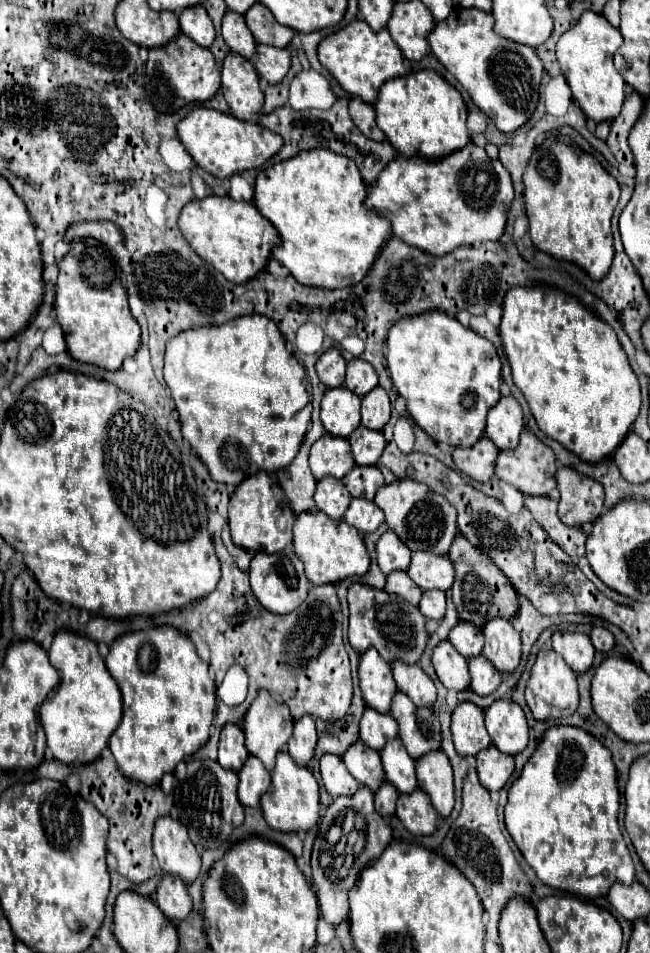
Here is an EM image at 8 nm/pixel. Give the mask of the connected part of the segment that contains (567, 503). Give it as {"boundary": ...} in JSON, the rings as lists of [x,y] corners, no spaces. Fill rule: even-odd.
{"boundary":[[[566,465],[556,471],[556,481],[560,491],[558,515],[566,525],[580,527],[602,515],[604,487],[598,481]]]}

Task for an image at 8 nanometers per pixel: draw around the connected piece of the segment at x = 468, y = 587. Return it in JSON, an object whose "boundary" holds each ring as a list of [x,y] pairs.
{"boundary":[[[462,535],[454,537],[448,559],[454,565],[452,601],[460,613],[460,619],[472,621],[474,625],[482,627],[484,621],[490,621],[492,617],[510,619],[516,613],[516,609],[518,609],[516,591],[512,591],[508,577],[504,577],[504,573],[480,549],[470,545]]]}

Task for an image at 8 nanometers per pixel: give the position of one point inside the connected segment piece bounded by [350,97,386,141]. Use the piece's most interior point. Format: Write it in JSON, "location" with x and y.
{"location":[362,114]}

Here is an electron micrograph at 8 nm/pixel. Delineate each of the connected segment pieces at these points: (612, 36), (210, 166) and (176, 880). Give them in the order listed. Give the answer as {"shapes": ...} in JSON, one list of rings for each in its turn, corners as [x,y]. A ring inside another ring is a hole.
{"shapes":[[[[584,11],[578,23],[572,29],[568,29],[556,45],[556,57],[572,89],[574,101],[580,105],[586,117],[596,123],[616,119],[622,109],[626,83],[612,63],[614,53],[616,49],[622,47],[622,43],[624,43],[622,33],[616,27],[612,27],[604,15],[598,15],[594,11]]],[[[206,107],[192,109],[176,125],[176,133],[180,143],[186,147],[186,151],[194,159],[194,163],[220,179],[226,179],[234,173],[242,173],[246,169],[260,167],[264,161],[276,155],[284,143],[278,139],[276,133],[264,129],[262,125],[254,121],[240,121],[230,113],[222,113],[222,111],[214,111]]],[[[176,875],[162,877],[162,881],[156,887],[154,899],[156,899],[156,905],[160,907],[160,911],[172,921],[186,919],[192,911],[192,899],[188,895],[186,883]]]]}

